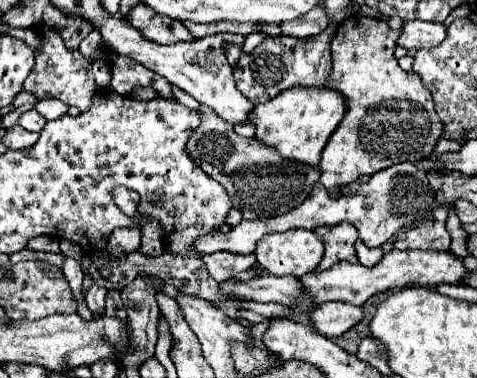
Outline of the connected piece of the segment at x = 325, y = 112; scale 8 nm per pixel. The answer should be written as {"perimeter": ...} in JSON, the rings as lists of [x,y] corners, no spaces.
{"perimeter":[[[294,85],[272,101],[256,105],[252,111],[252,123],[256,125],[256,139],[276,147],[280,155],[306,165],[318,165],[322,149],[326,147],[330,135],[336,131],[346,111],[348,105],[342,93],[326,87]]]}

